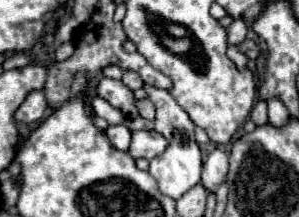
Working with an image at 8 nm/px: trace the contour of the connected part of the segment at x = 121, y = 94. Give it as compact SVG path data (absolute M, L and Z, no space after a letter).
M101 78L101 80L95 84L95 88L97 88L97 94L99 94L99 96L103 94L103 98L105 98L111 106L123 110L123 114L125 114L127 118L133 118L133 116L139 114L137 108L135 108L135 104L133 104L133 92L131 92L127 86L123 86L121 80Z

